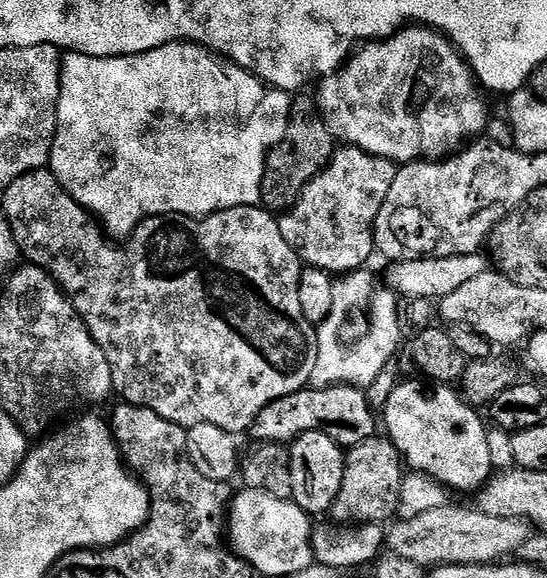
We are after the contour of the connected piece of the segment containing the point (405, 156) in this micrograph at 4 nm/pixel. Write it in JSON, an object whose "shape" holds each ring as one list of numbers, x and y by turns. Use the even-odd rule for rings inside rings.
{"shape":[[408,26,386,40,364,43,337,74,326,77,324,84,327,85,317,95,317,103,336,141,394,160,399,166,452,155,464,142,486,133,487,104,479,97,477,81,458,48,434,28]]}

